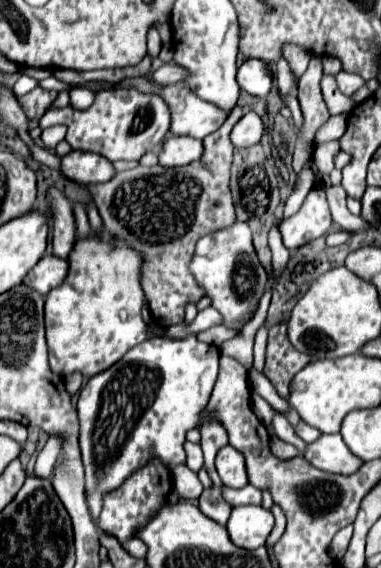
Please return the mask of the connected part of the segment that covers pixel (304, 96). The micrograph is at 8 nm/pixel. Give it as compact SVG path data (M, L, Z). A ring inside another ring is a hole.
M312 56L308 70L302 74L300 82L298 82L298 100L302 106L302 114L304 114L304 128L302 134L296 142L296 150L294 150L294 170L300 172L302 166L310 160L308 154L308 144L314 144L314 134L316 130L328 120L328 110L320 92L320 78L322 78L322 62L320 56Z

